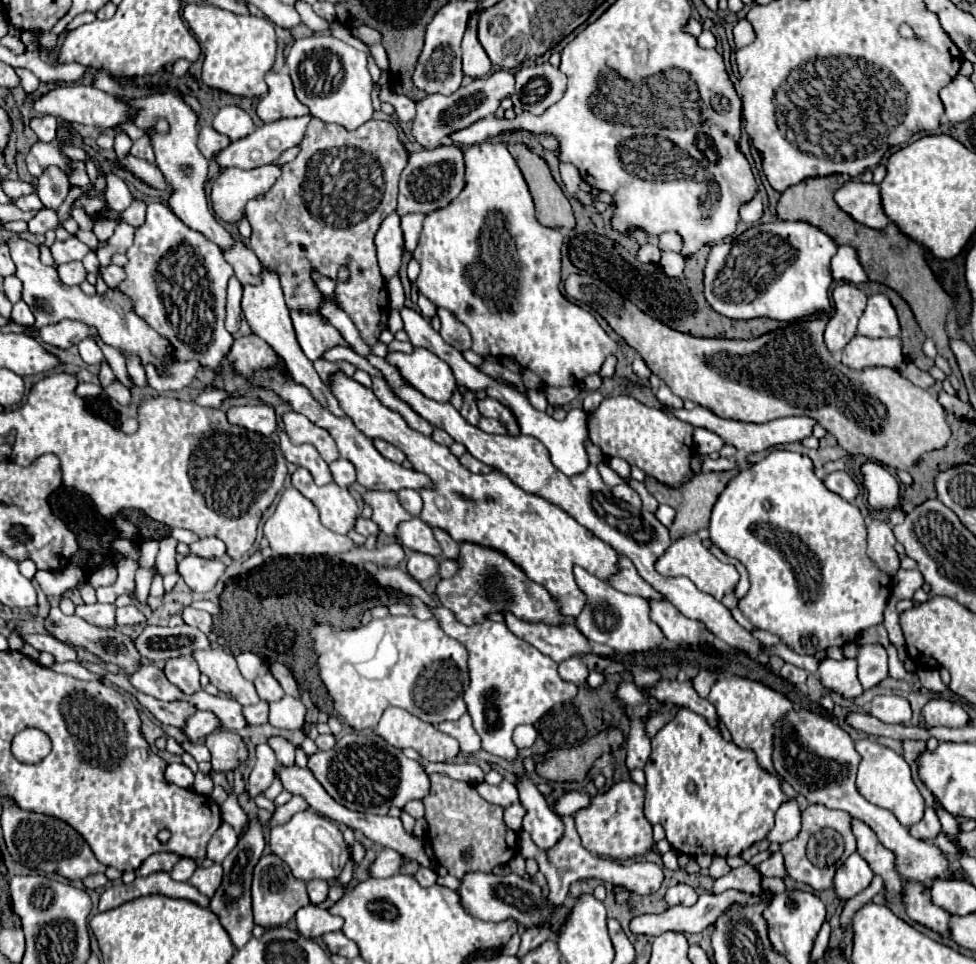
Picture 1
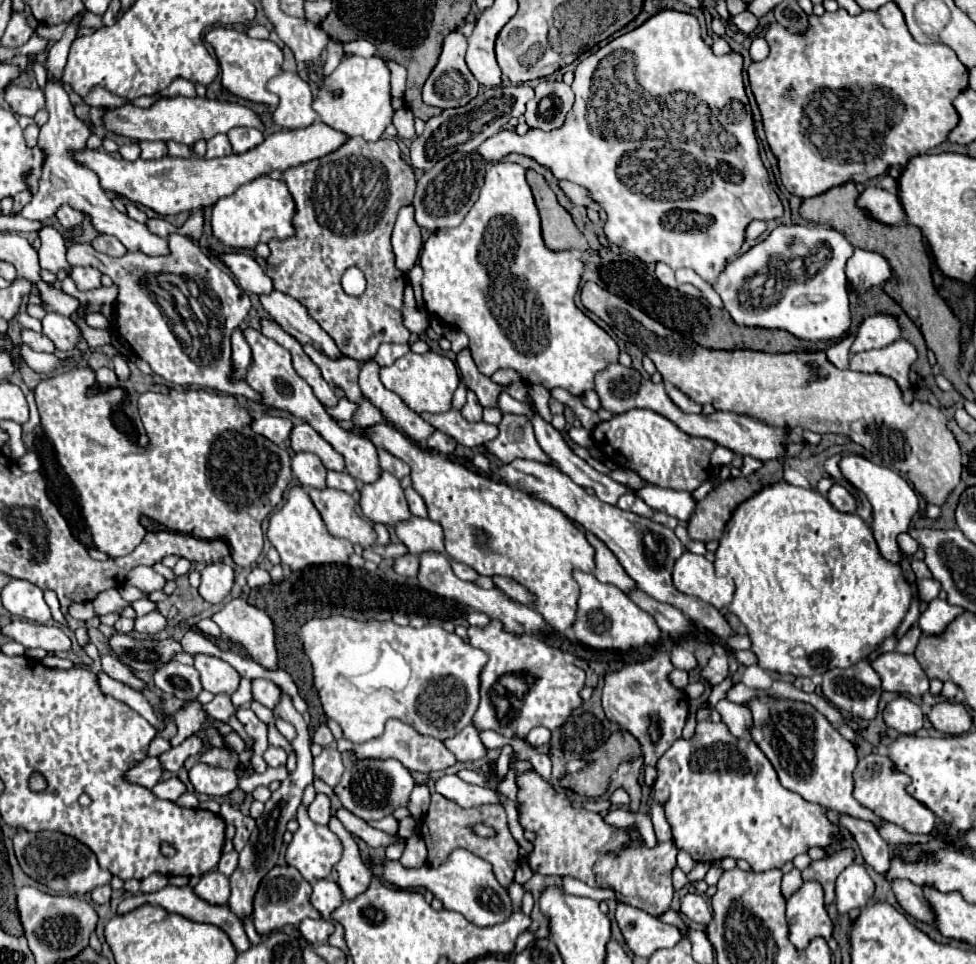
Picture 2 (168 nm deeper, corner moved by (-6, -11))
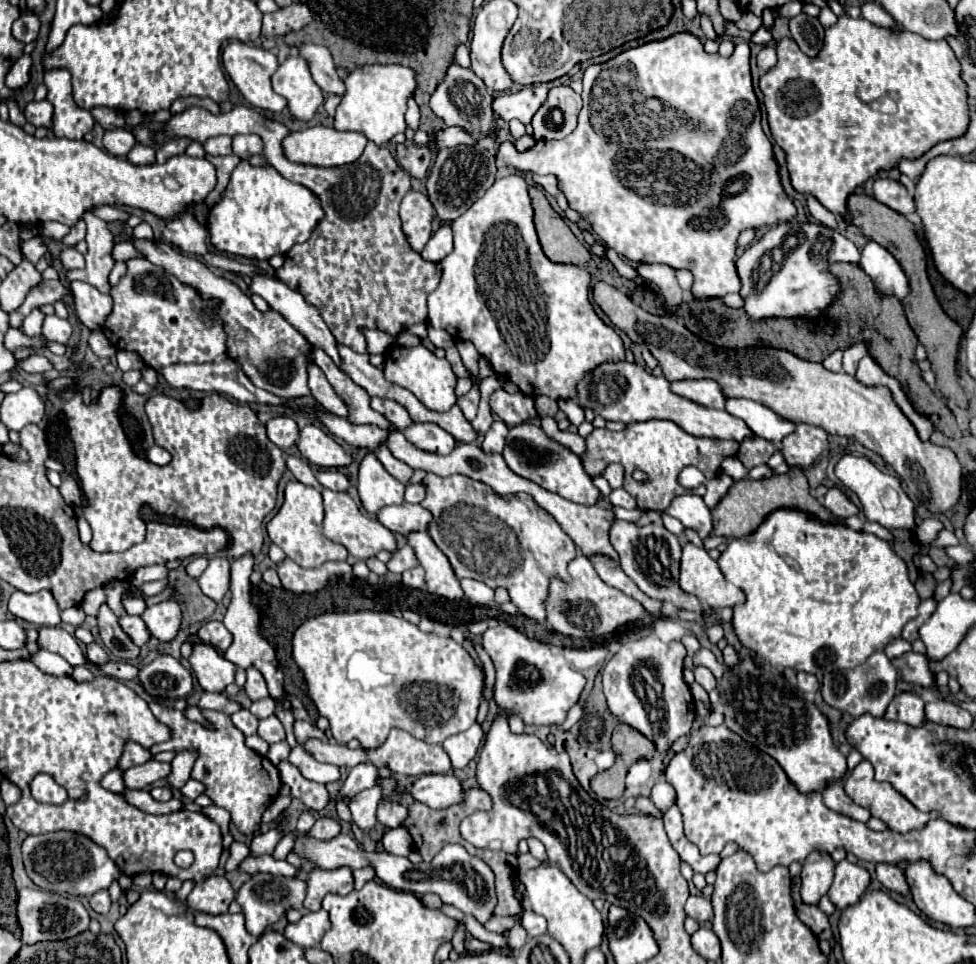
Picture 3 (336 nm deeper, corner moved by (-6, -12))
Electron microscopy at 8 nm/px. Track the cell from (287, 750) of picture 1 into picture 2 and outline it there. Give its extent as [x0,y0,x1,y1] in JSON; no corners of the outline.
[285,805,343,883]

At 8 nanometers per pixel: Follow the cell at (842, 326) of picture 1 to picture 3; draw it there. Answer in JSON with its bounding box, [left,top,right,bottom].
[823,350,843,372]

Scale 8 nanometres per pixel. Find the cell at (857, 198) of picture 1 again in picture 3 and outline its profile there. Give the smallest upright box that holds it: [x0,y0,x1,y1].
[873,178,915,216]

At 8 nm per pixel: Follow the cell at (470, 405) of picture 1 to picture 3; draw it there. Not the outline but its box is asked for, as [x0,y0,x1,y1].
[457,386,479,420]

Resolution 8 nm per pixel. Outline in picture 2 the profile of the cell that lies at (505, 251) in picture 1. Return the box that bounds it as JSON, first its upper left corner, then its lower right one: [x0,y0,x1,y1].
[419,161,619,395]

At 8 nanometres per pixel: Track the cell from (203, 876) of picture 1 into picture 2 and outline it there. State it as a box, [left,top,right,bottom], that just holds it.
[195,871,229,905]

